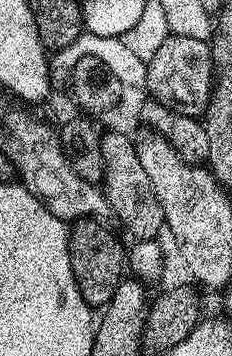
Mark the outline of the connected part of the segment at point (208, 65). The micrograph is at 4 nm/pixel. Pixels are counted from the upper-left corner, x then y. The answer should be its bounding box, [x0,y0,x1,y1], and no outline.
[146,33,215,119]

